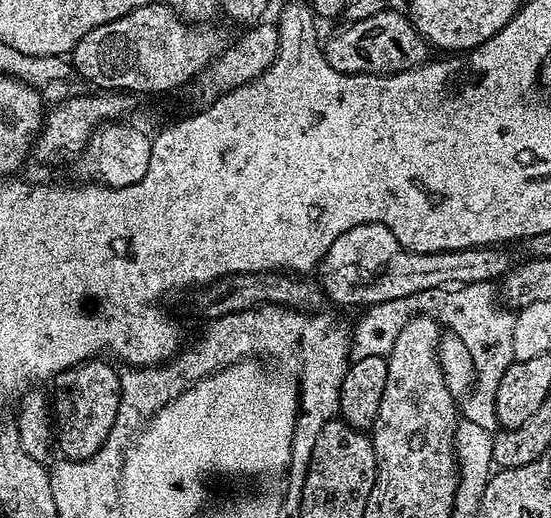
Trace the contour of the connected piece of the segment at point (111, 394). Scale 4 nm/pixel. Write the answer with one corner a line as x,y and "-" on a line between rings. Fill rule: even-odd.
97,357
59,371
51,380
50,407
54,412
54,439
64,459
90,459
106,441
119,413
121,372

